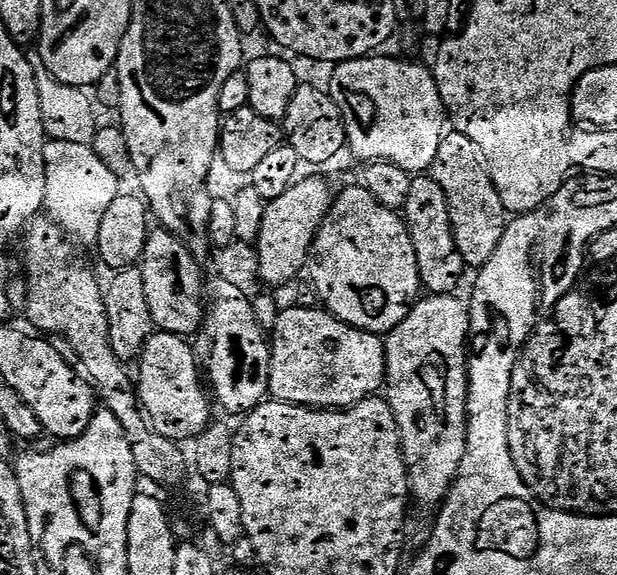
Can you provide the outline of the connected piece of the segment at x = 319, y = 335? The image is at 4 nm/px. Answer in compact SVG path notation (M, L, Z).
M281 308L276 326L270 330L271 359L268 392L275 400L291 405L305 405L311 409L348 409L368 397L377 396L385 388L386 355L384 341L375 333L355 329L339 321L323 308Z

